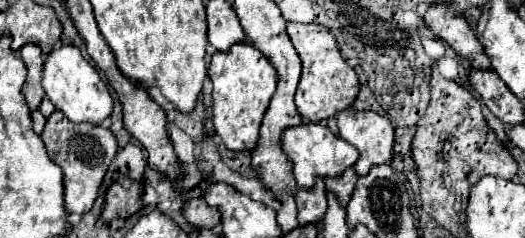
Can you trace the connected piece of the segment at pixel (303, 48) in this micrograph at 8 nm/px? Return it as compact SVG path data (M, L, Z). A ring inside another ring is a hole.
M288 23L288 37L292 39L300 59L302 59L302 77L296 91L296 107L302 119L318 123L336 115L338 111L352 105L358 95L360 83L354 69L342 59L336 39L324 25L304 25L304 23Z

